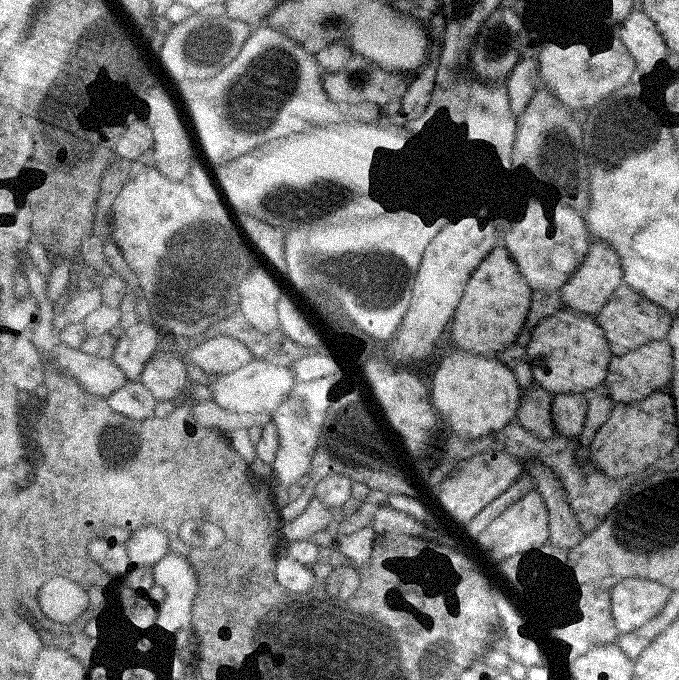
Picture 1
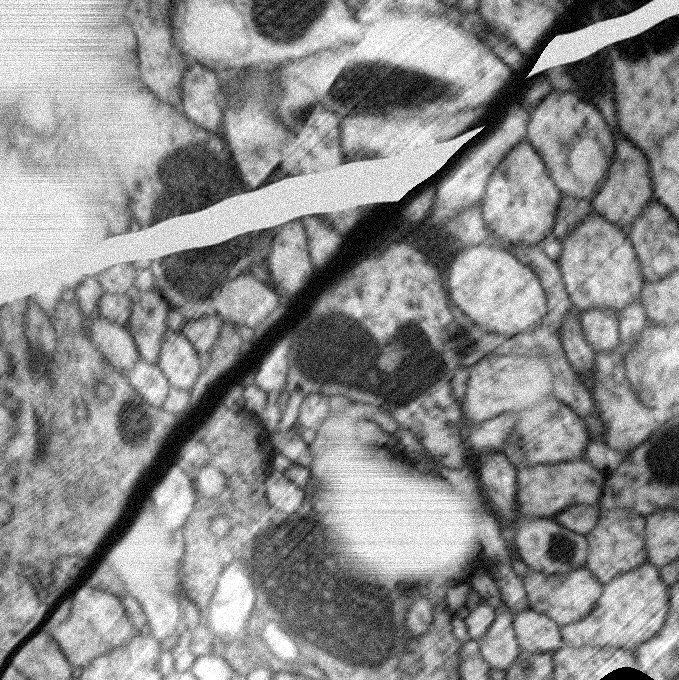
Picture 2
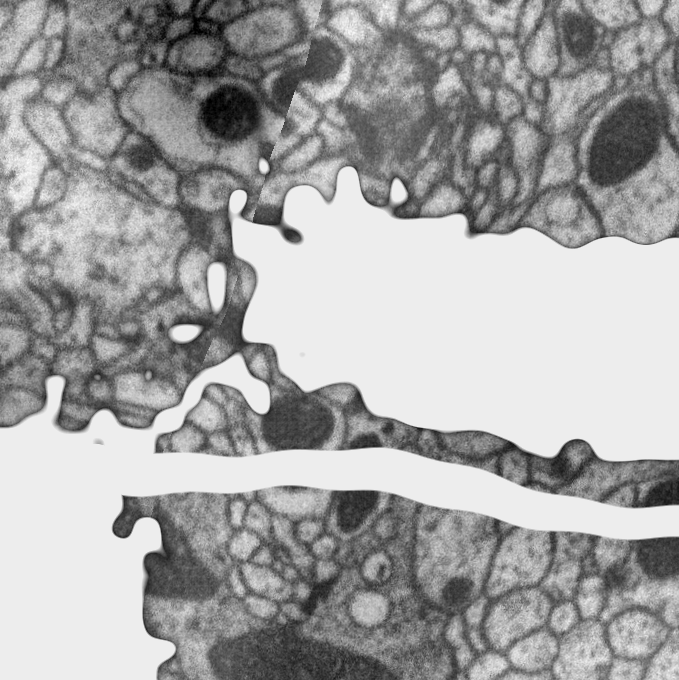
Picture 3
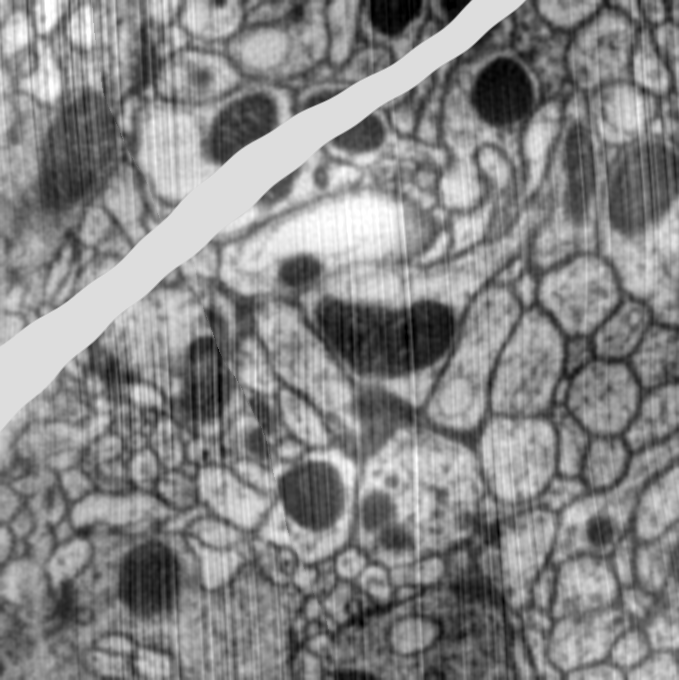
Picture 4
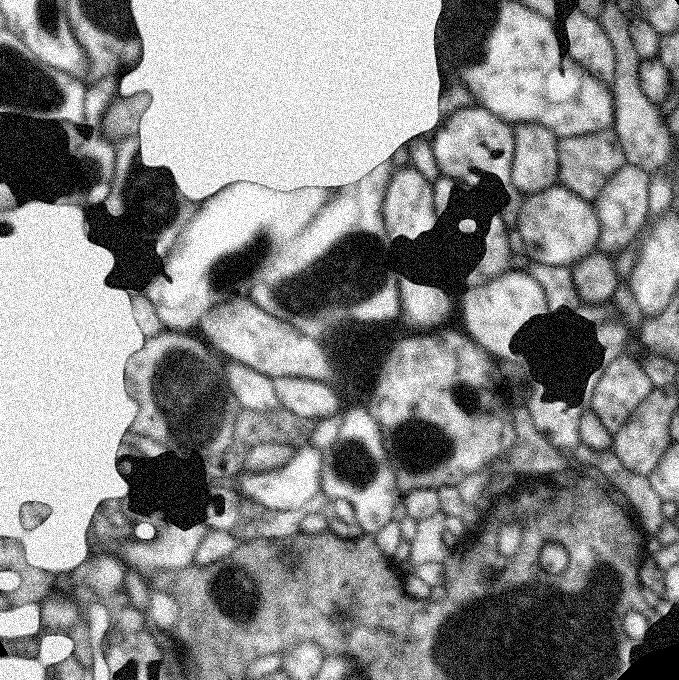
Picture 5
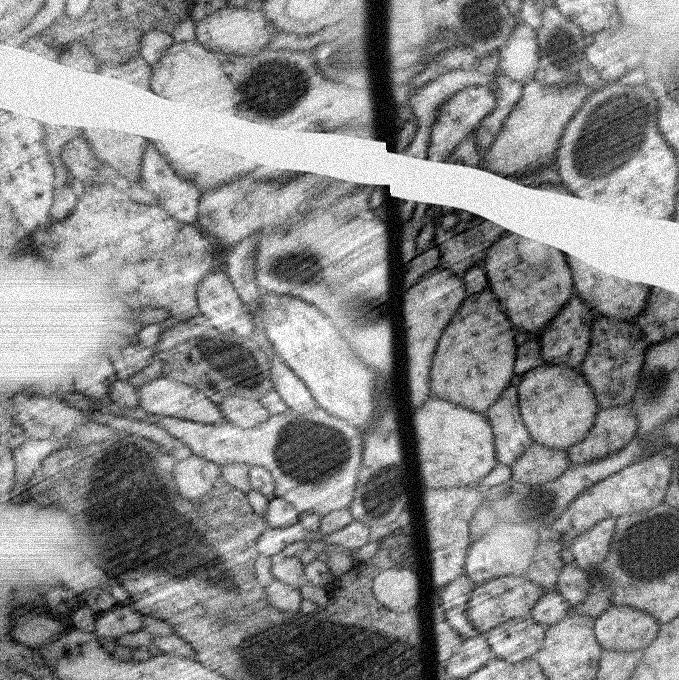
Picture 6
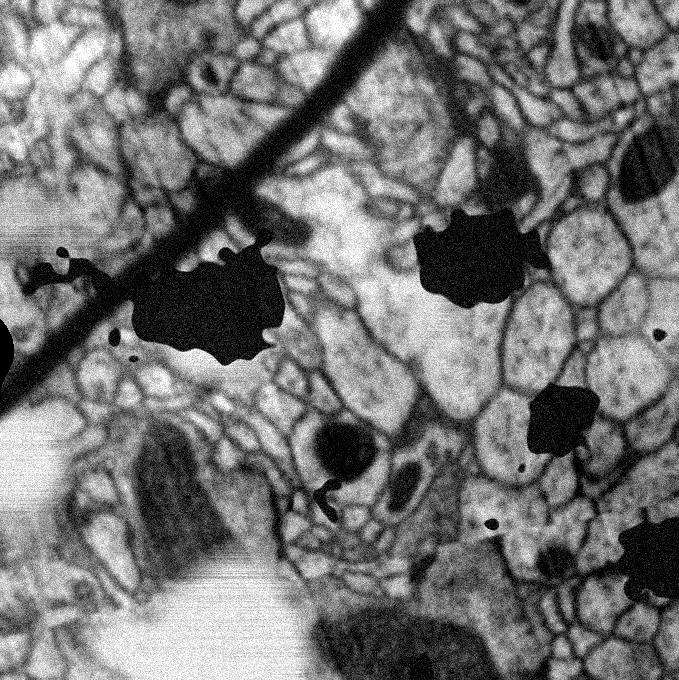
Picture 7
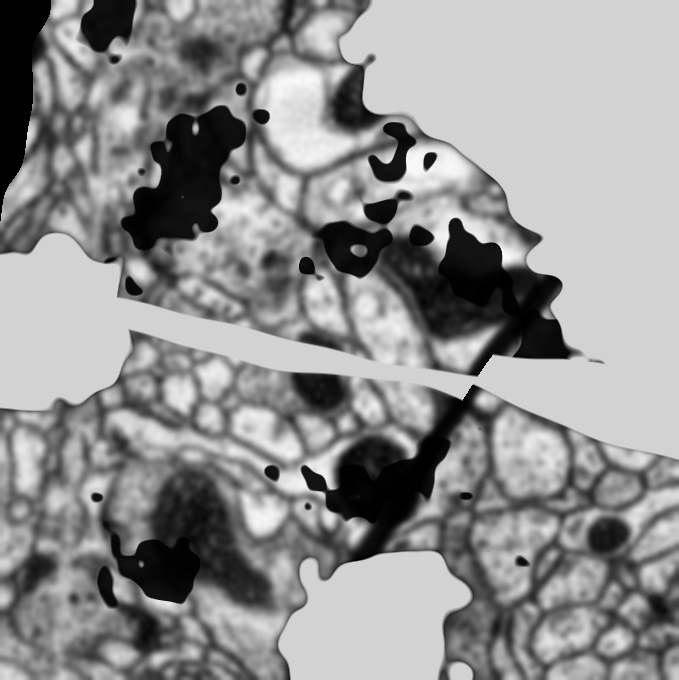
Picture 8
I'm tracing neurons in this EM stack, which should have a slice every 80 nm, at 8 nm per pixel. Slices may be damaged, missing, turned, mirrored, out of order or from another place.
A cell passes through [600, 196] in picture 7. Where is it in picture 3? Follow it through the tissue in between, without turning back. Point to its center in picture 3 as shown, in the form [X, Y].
[568, 97]

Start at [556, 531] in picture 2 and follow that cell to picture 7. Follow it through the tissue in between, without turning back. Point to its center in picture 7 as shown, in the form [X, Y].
[642, 624]

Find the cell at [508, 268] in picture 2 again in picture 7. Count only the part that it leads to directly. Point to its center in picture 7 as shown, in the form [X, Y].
[514, 438]

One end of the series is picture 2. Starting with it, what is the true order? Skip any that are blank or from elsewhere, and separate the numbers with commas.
2, 1, 5, 4, 8, 6, 3, 7

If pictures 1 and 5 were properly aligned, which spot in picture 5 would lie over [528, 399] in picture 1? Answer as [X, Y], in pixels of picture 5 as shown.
[548, 283]

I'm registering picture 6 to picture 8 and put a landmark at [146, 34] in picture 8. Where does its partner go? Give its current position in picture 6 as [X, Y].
[48, 25]

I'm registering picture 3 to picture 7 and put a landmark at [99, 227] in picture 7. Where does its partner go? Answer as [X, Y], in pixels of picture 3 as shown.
[24, 185]

